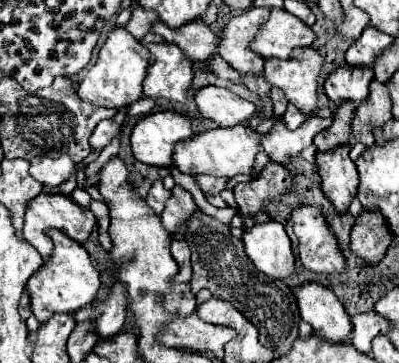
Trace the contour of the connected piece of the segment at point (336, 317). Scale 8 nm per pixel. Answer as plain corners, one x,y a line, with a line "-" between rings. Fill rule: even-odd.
303,283
303,285
295,287
293,293
297,297
301,319
307,321
319,337
327,337
333,343
349,341
349,335
351,335
351,317
347,315
347,311
343,309
343,305
335,297
335,293
331,293
327,287
319,285
319,283

